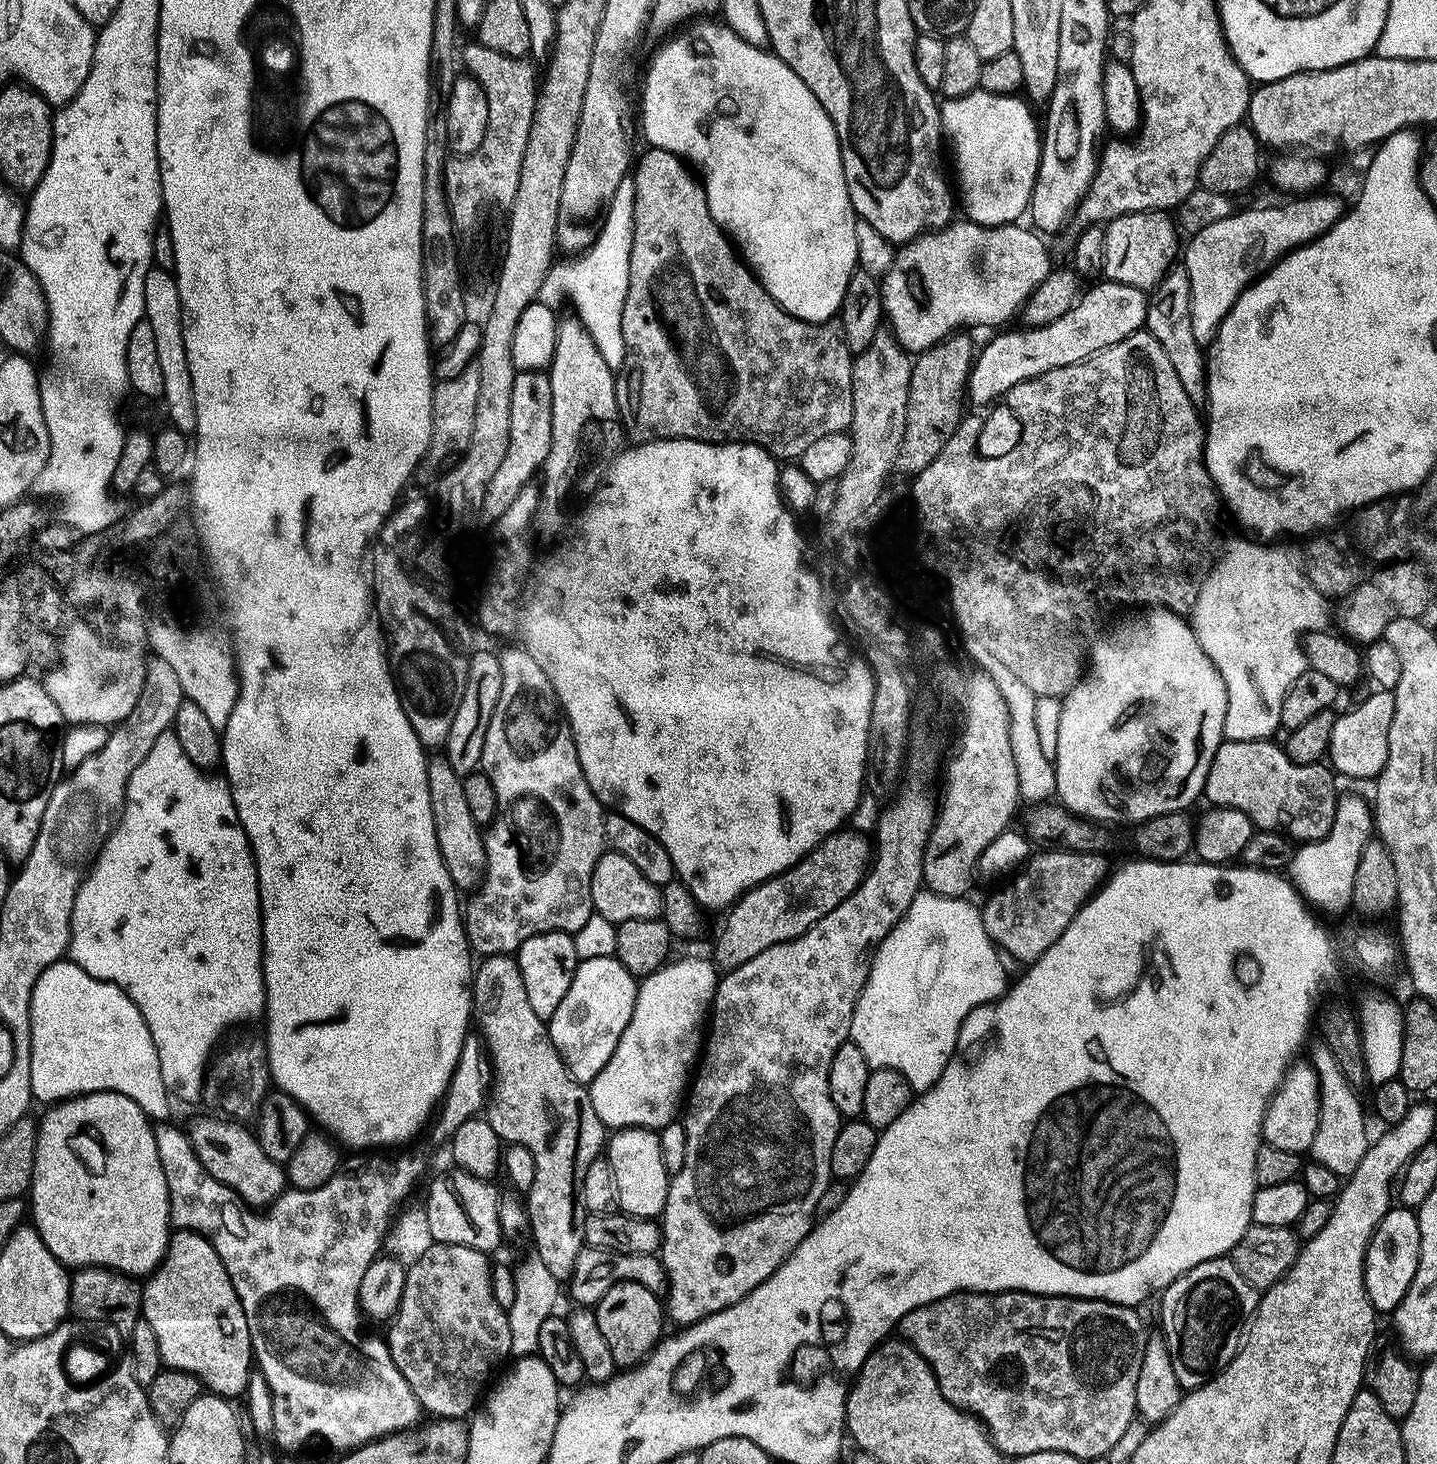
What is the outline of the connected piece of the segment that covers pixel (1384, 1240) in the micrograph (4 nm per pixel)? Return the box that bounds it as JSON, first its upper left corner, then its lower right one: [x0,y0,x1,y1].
[1364,1206,1420,1313]

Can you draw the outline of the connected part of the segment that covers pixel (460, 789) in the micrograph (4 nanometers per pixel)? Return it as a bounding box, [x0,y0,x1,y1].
[428,754,488,893]

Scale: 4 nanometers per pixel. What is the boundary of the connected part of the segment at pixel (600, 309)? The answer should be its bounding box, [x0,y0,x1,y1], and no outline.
[572,178,636,370]

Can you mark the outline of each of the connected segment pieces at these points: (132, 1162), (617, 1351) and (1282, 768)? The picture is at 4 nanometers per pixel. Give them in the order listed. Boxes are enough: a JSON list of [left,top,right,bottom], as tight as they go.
[[30,1092,174,1278],[594,1282,665,1369],[1204,740,1336,842]]

